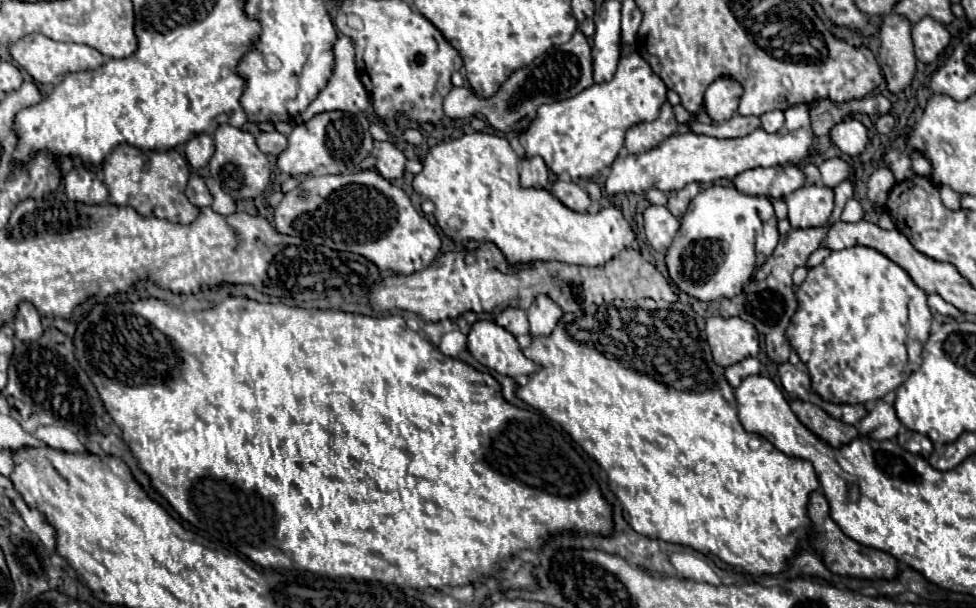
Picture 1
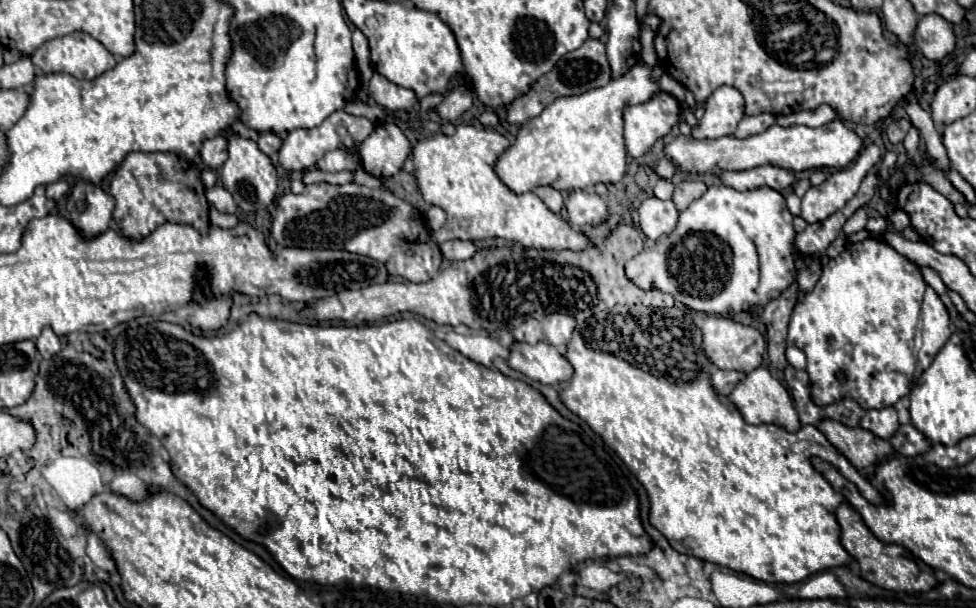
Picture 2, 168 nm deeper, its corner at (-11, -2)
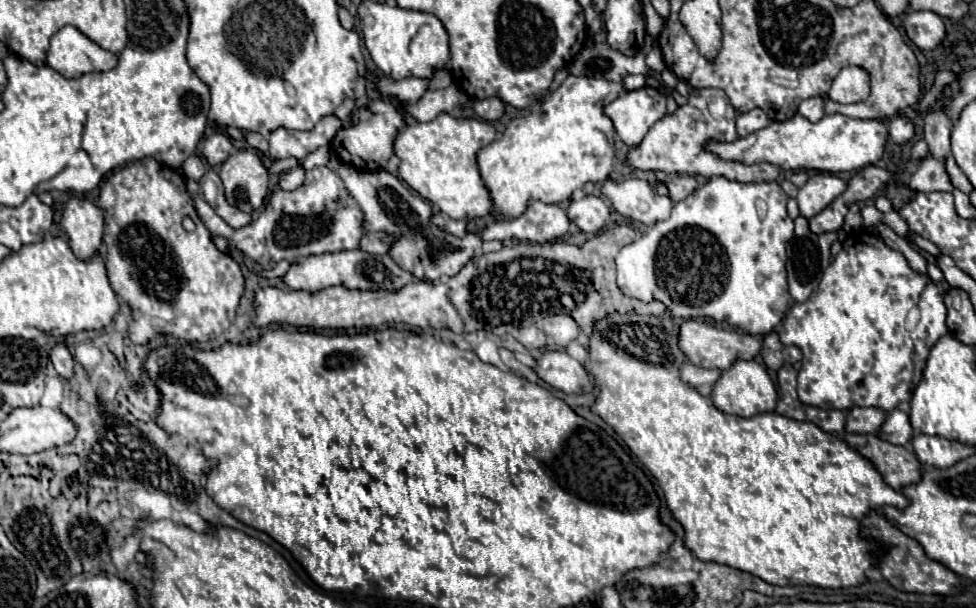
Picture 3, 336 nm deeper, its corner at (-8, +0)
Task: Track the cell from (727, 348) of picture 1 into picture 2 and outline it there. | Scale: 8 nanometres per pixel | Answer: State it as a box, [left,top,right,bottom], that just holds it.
[702,315,766,373]

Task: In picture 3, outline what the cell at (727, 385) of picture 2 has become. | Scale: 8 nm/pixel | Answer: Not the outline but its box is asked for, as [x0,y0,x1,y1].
[681,363,721,395]

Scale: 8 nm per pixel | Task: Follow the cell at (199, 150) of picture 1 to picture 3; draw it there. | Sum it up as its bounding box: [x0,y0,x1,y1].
[201,133,233,165]

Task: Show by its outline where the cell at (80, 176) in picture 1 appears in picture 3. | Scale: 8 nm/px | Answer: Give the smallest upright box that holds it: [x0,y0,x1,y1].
[61,197,103,261]

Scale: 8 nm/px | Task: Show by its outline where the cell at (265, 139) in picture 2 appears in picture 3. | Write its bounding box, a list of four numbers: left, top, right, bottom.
[245,131,269,155]

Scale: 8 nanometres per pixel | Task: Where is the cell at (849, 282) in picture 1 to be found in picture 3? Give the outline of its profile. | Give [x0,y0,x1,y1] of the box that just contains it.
[779,231,947,413]

